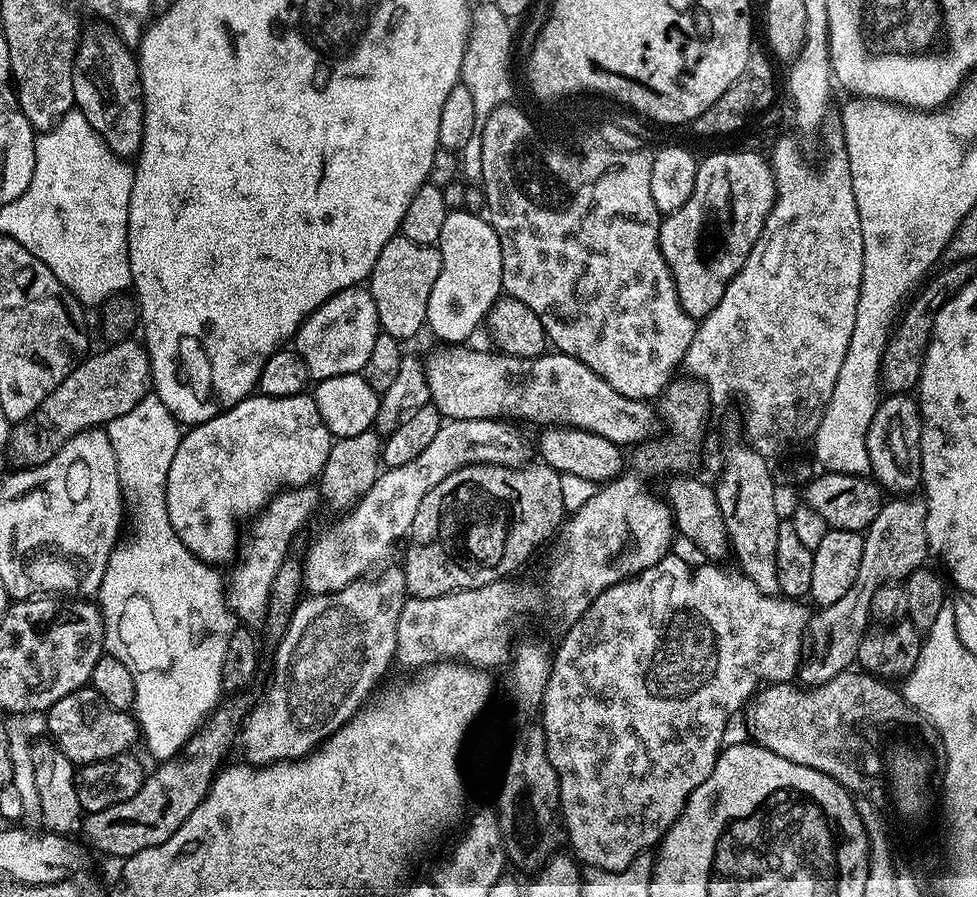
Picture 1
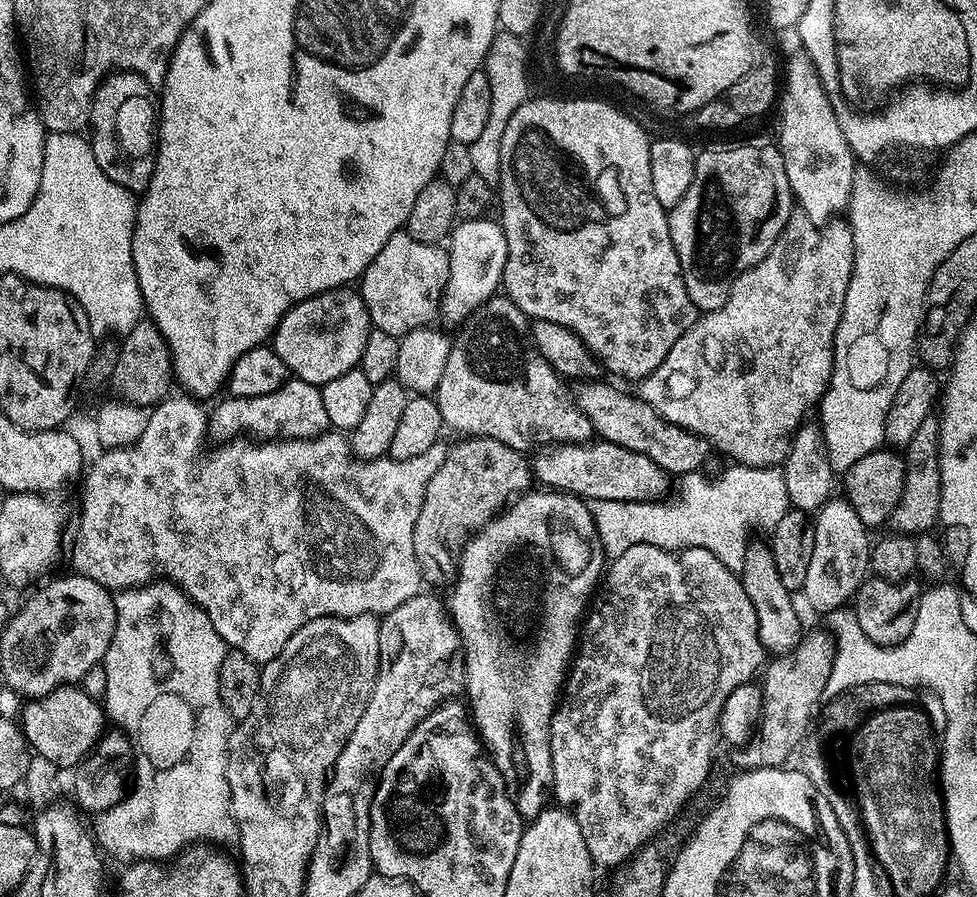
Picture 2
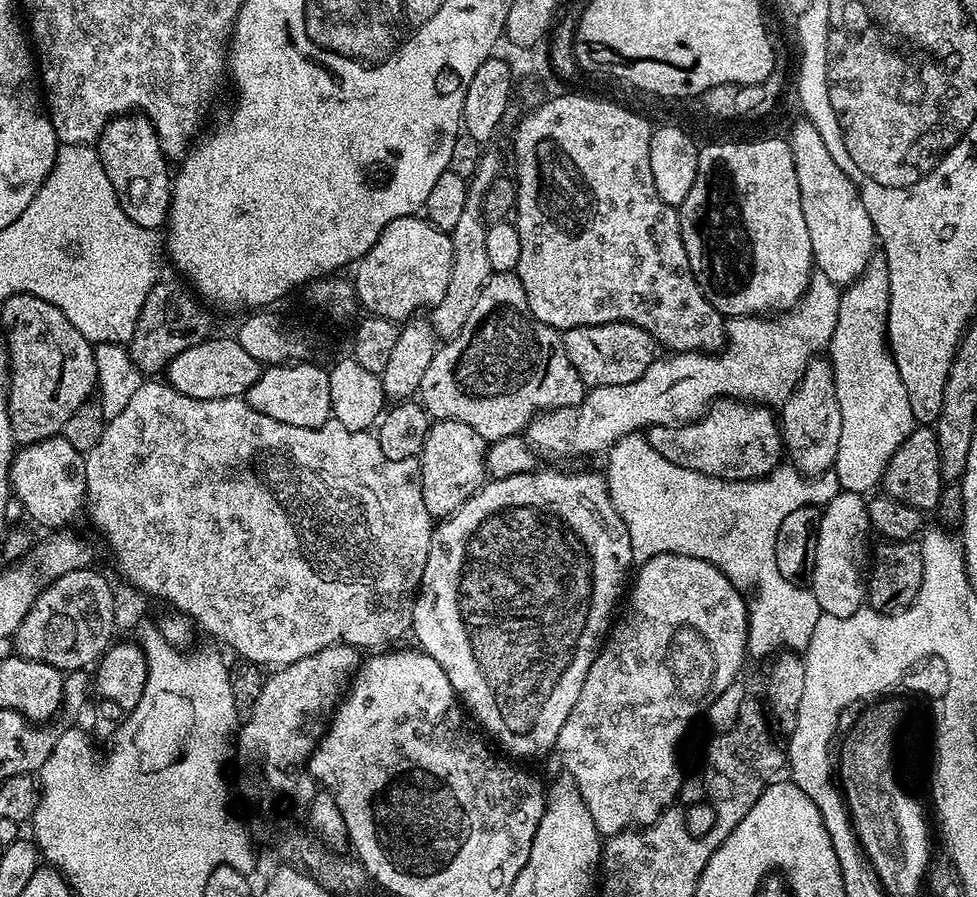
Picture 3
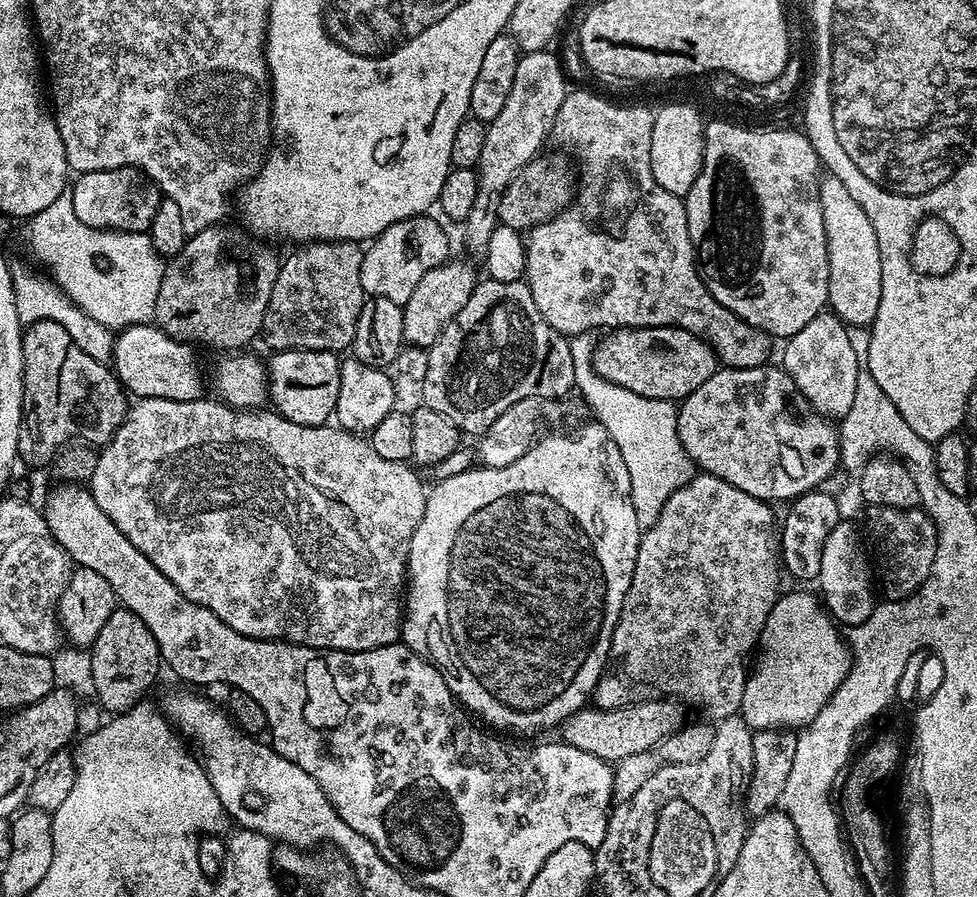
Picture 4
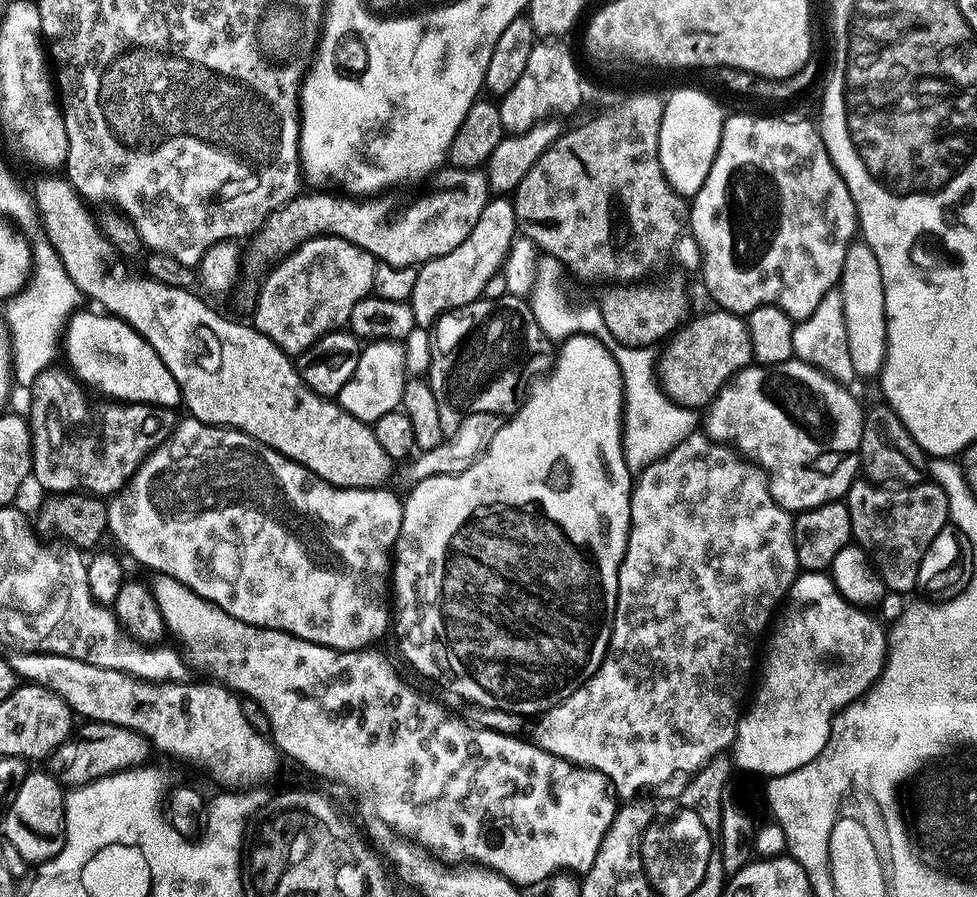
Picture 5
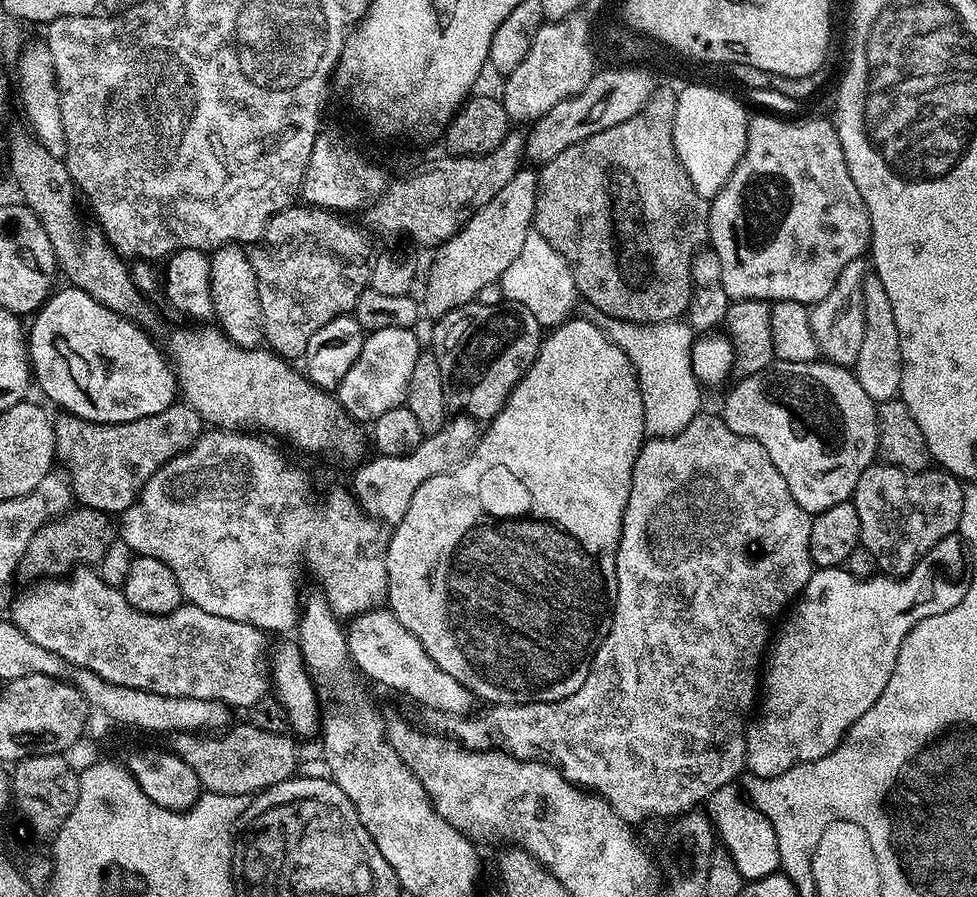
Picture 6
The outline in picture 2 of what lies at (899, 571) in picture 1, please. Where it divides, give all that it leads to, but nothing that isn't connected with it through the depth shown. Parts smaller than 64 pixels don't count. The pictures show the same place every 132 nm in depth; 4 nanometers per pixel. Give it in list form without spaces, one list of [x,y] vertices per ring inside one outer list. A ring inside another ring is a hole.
[[[930,414],[926,418],[922,418],[922,426],[918,426],[918,430],[914,434],[914,438],[910,438],[910,442],[906,446],[903,453],[904,469],[906,470],[906,478],[904,479],[904,489],[902,490],[902,498],[898,502],[898,506],[894,506],[892,511],[891,527],[900,534],[919,534],[927,533],[929,530],[937,527],[940,518],[940,499],[942,498],[942,474],[940,473],[940,418],[939,415]],[[821,630],[821,632],[812,632],[809,634],[809,636],[808,633],[801,635],[798,646],[796,647],[796,649],[794,649],[794,651],[787,652],[784,656],[778,656],[767,661],[766,667],[763,669],[762,672],[762,677],[764,676],[764,680],[761,679],[759,681],[760,693],[762,694],[762,710],[760,711],[760,722],[756,729],[755,736],[753,736],[747,744],[737,747],[735,751],[733,751],[736,753],[733,754],[732,760],[734,763],[737,764],[737,769],[747,770],[750,768],[778,768],[787,765],[789,761],[791,761],[788,759],[791,758],[792,751],[794,751],[795,748],[803,742],[804,735],[806,735],[808,732],[808,727],[810,727],[811,724],[814,724],[814,717],[817,715],[818,709],[821,707],[822,701],[825,699],[824,691],[826,690],[826,682],[830,680],[830,666],[834,664],[835,653],[836,649],[834,647],[833,641],[830,639],[829,633],[827,631]]]

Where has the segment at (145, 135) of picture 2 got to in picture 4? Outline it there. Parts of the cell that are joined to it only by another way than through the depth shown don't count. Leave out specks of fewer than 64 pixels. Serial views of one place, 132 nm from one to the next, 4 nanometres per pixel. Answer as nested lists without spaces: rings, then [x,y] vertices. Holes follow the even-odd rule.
[[[115,168],[109,172],[90,172],[71,185],[72,209],[80,222],[91,228],[113,228],[119,232],[148,232],[162,193],[139,168]]]

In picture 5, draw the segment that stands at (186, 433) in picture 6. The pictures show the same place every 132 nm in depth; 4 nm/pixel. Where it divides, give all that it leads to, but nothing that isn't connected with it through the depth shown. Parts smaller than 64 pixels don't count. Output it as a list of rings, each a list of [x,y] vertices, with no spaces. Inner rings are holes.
[[[49,366],[31,381],[32,401],[28,404],[26,419],[32,432],[31,479],[48,494],[87,490],[91,495],[111,498],[132,479],[137,466],[155,450],[178,423],[177,413],[170,408],[155,408],[150,404],[117,402],[100,398],[97,404],[88,401],[85,385],[76,379],[67,367]]]

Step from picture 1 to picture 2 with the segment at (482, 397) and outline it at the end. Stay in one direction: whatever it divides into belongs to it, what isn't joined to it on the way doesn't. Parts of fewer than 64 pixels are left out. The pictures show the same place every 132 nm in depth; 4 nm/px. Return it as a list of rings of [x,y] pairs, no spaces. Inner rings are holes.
[[[581,383],[578,387],[580,389],[575,389],[574,392],[577,406],[584,411],[586,418],[590,418],[592,431],[599,439],[608,440],[618,446],[626,446],[626,450],[634,450],[638,454],[646,454],[650,462],[654,462],[662,471],[676,478],[686,475],[687,472],[699,472],[705,467],[703,464],[707,462],[708,452],[710,453],[710,445],[707,440],[662,418],[646,401],[641,400],[639,395],[627,396],[622,389],[615,388],[612,384],[600,383]]]

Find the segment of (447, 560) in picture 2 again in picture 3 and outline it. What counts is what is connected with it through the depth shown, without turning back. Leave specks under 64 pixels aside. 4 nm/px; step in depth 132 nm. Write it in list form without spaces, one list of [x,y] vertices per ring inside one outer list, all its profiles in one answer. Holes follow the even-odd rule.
[[[436,420],[429,427],[426,440],[418,457],[422,502],[433,518],[447,518],[486,483],[486,442],[478,430],[470,430],[466,422]]]

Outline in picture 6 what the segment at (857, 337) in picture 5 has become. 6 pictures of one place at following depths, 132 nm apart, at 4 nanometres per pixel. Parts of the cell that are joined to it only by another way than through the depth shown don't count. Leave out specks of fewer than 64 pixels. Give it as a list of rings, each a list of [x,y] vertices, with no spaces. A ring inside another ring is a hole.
[[[874,274],[864,277],[864,313],[866,330],[862,333],[862,350],[858,350],[854,371],[858,382],[862,382],[862,390],[866,390],[866,394],[870,394],[877,405],[882,405],[900,395],[902,350],[898,338],[898,322],[894,322],[894,310],[890,307],[886,286]]]

